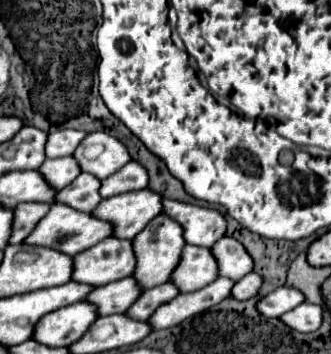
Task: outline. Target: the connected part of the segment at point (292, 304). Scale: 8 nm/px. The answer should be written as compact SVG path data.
M282 286L282 288L276 288L272 294L264 296L258 302L258 310L266 318L278 318L280 314L286 314L286 310L294 310L296 306L300 306L304 300L306 298L298 288Z

